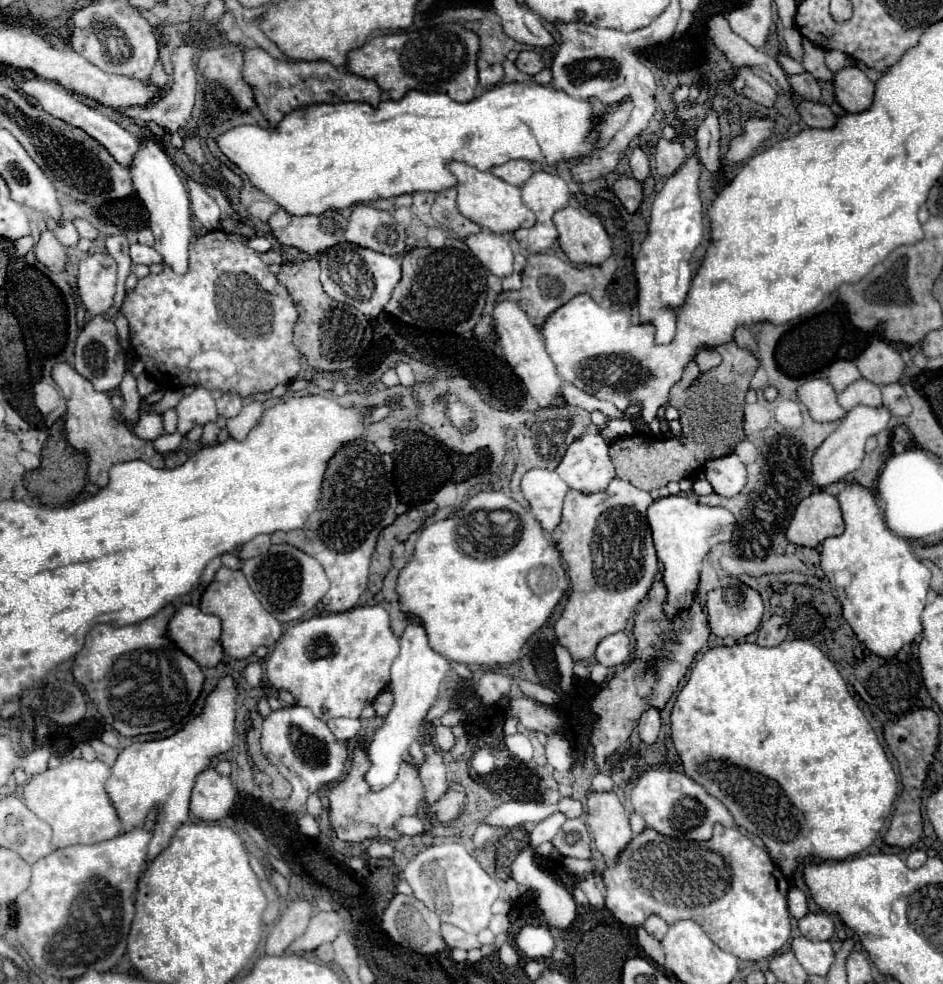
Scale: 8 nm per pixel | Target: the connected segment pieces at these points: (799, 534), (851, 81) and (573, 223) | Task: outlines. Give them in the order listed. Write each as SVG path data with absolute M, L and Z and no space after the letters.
M817 490L813 496L801 500L785 538L797 546L817 548L825 538L843 534L843 528L845 524L837 498Z
M857 66L843 68L841 72L837 72L833 80L833 88L837 102L847 112L863 112L873 104L875 84Z
M563 208L553 216L559 230L559 246L575 264L603 264L612 254L611 238L595 214Z

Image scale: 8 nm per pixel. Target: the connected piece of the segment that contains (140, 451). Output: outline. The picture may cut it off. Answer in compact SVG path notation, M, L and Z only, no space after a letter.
M59 362L53 368L53 380L55 384L63 390L67 398L67 420L65 420L65 430L67 430L67 440L73 448L87 452L89 456L89 480L105 488L109 482L109 468L115 462L129 462L129 460L145 460L151 466L161 469L163 466L163 456L155 450L153 442L139 440L131 434L131 430L125 428L121 420L121 412L113 408L109 396L105 392L95 392L93 384L89 384L81 374L75 372L75 368L67 362Z

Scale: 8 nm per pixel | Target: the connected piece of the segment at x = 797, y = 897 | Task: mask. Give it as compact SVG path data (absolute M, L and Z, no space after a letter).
M793 888L787 896L787 906L789 906L789 912L793 918L801 918L807 914L807 898L805 894L799 890L799 888Z

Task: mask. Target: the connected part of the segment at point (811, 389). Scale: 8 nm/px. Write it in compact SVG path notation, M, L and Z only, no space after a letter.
M805 380L797 392L799 400L807 406L811 418L817 422L833 422L847 414L839 406L837 394L827 380Z

